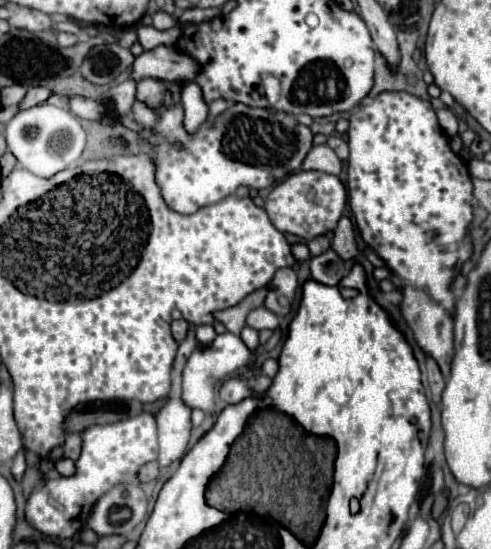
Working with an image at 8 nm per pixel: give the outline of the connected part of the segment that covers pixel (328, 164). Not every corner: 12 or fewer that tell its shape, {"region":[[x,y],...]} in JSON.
{"region":[[327,144],[313,146],[303,170],[337,176],[343,162]]}

